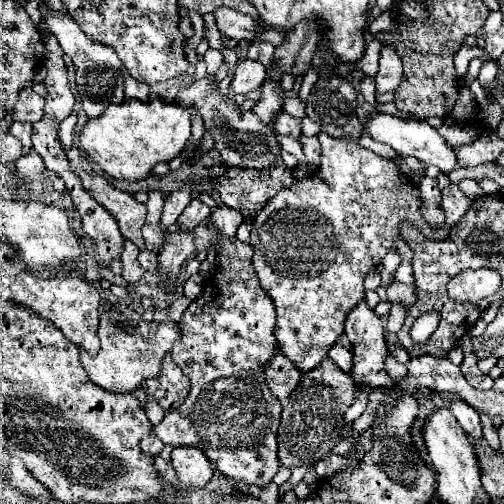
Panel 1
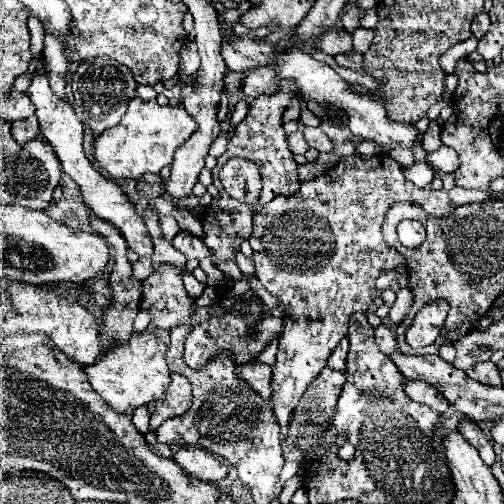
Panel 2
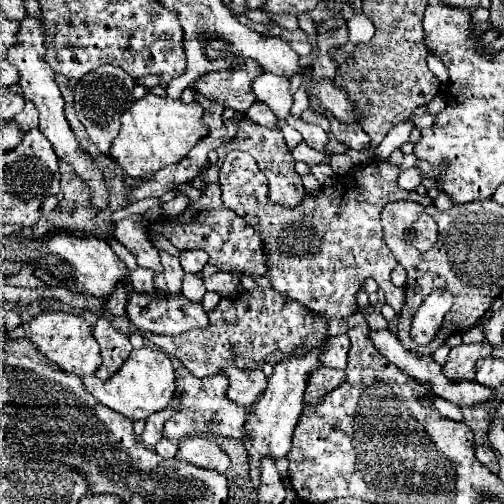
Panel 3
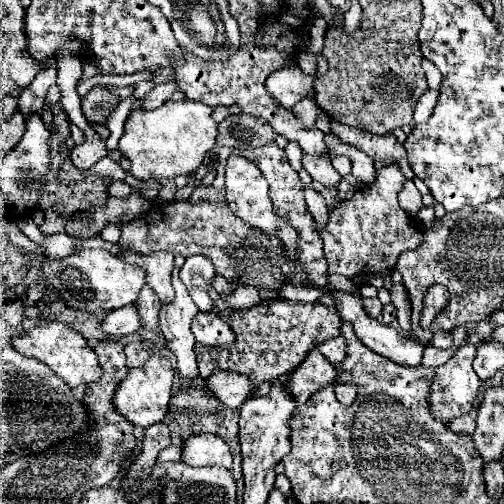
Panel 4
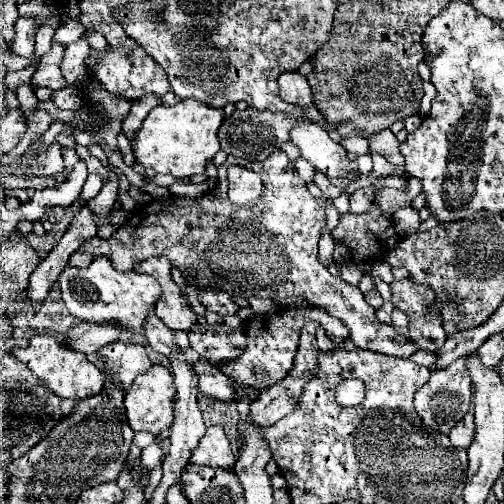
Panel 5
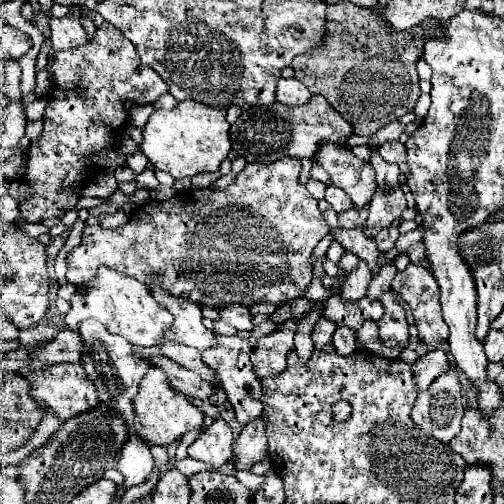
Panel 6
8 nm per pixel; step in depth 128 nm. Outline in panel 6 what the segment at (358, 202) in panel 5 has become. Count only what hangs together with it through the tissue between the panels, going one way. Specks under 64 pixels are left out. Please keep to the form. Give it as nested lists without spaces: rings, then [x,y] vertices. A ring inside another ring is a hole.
[[[350,208],[338,214],[338,224],[342,228],[364,228],[370,208]]]

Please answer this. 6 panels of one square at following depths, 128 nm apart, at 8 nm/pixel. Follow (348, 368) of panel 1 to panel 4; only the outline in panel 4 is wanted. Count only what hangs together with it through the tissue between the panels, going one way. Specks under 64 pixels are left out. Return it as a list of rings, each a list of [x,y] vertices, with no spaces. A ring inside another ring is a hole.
[[[340,336],[340,338],[332,338],[332,340],[326,340],[324,344],[320,344],[318,346],[318,350],[326,356],[326,360],[328,362],[332,362],[332,364],[338,364],[338,362],[342,362],[344,360],[344,356],[346,356],[346,340]]]

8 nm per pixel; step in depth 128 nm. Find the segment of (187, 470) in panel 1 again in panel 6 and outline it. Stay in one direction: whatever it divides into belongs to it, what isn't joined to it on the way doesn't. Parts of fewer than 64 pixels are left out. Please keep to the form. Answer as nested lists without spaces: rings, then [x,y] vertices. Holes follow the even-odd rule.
[[[218,418],[200,434],[200,438],[194,440],[188,448],[188,456],[216,470],[232,460],[232,440],[234,436],[230,426]]]

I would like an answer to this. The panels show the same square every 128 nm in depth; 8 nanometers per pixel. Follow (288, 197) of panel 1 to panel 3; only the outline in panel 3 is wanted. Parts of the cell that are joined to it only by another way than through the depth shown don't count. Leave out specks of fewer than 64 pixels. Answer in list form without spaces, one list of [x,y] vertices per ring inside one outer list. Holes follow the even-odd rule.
[[[292,114],[286,118],[286,122],[288,122],[290,126],[294,126],[294,128],[300,132],[303,140],[309,146],[319,151],[326,149],[328,136],[320,126],[308,124],[308,122],[304,122],[304,120],[296,120],[296,118],[292,118]],[[240,150],[228,152],[228,156],[222,162],[220,168],[220,188],[222,188],[222,200],[228,208],[234,208],[256,232],[260,232],[262,244],[264,244],[264,262],[266,262],[266,278],[270,280],[272,288],[290,300],[296,300],[304,304],[312,314],[324,316],[328,320],[328,332],[324,336],[324,342],[348,332],[346,318],[358,310],[356,304],[356,292],[364,288],[366,278],[374,278],[378,286],[386,294],[386,302],[396,310],[396,314],[402,312],[404,306],[404,290],[396,288],[390,282],[390,272],[396,266],[396,258],[388,250],[388,246],[382,240],[382,226],[380,226],[380,210],[386,202],[392,200],[416,200],[424,206],[432,204],[432,198],[420,196],[418,192],[408,192],[398,188],[398,174],[400,168],[390,162],[370,162],[360,164],[354,168],[352,174],[338,176],[338,184],[320,188],[318,194],[306,194],[304,200],[296,208],[272,204],[266,196],[268,184],[266,176],[260,172],[256,160]],[[324,342],[300,358],[288,358],[288,360],[282,360],[280,364],[276,364],[274,374],[268,380],[266,392],[252,406],[252,416],[246,420],[244,428],[252,436],[252,440],[246,442],[246,450],[248,450],[248,458],[250,458],[250,478],[254,482],[254,488],[258,488],[258,482],[260,482],[262,456],[270,454],[272,458],[282,458],[290,450],[292,432],[294,432],[294,426],[300,418],[302,404],[304,404],[304,390],[308,384],[308,376],[310,376],[310,372],[314,372],[316,368],[322,366],[320,364],[322,352],[324,352]]]

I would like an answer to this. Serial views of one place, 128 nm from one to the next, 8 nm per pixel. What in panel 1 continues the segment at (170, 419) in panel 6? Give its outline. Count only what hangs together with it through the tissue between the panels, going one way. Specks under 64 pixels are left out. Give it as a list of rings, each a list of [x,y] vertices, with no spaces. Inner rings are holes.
[[[114,302],[100,314],[98,336],[102,346],[96,356],[88,356],[88,352],[80,348],[80,362],[88,378],[108,392],[130,392],[136,390],[144,378],[160,372],[164,354],[170,352],[180,340],[180,326],[176,322],[146,322],[142,320],[142,312],[138,312],[134,306]]]

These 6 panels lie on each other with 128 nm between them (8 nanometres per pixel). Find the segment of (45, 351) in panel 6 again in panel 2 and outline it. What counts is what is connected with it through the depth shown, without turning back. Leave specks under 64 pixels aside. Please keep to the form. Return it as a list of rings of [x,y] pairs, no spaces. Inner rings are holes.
[[[162,264],[142,282],[142,304],[152,316],[152,324],[160,330],[170,330],[186,324],[196,310],[194,300],[186,294],[182,272]]]

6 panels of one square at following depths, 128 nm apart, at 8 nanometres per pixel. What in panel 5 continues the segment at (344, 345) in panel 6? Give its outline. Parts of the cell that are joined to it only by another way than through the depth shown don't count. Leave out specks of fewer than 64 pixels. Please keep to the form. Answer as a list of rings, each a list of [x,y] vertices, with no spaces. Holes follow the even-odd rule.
[[[306,308],[306,310],[276,310],[276,312],[268,312],[268,314],[256,314],[254,318],[250,318],[246,322],[244,334],[246,334],[246,348],[242,352],[240,358],[230,360],[230,364],[216,364],[216,368],[220,368],[226,376],[230,376],[236,384],[246,386],[246,388],[254,388],[254,390],[264,390],[270,388],[274,382],[282,380],[284,376],[288,376],[296,350],[298,350],[298,342],[300,342],[300,328],[308,322],[318,322],[328,336],[340,344],[348,338],[348,328],[344,328],[344,324],[340,324],[340,320],[336,320],[334,316],[330,316],[328,312],[324,312],[322,308]]]

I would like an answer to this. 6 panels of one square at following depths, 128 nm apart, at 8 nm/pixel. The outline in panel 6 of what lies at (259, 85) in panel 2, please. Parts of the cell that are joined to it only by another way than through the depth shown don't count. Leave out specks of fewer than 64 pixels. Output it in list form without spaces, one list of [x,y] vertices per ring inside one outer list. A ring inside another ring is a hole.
[[[280,78],[278,80],[276,100],[280,104],[300,106],[300,104],[306,104],[310,98],[312,98],[312,92],[298,78]]]

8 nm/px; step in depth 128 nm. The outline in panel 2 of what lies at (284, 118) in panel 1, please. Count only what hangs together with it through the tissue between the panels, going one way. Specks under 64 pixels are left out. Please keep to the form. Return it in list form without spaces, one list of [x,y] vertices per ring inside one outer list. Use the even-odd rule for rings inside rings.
[[[300,130],[288,136],[288,148],[292,154],[304,154],[308,150],[308,142],[304,140],[304,134]]]

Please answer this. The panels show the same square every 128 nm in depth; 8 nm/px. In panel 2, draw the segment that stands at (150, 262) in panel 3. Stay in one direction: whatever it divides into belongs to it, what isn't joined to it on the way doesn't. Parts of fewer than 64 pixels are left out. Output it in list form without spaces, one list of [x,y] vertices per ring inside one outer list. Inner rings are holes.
[[[36,74],[28,92],[30,100],[34,102],[36,106],[36,116],[40,120],[40,132],[42,136],[52,144],[64,172],[78,184],[82,196],[84,196],[84,202],[86,206],[102,220],[108,220],[110,224],[114,224],[120,234],[126,238],[128,242],[128,248],[134,250],[140,258],[150,258],[152,256],[152,240],[146,232],[146,226],[142,222],[142,216],[136,212],[136,206],[128,200],[128,196],[120,190],[120,186],[116,186],[112,180],[104,178],[94,166],[94,162],[90,158],[86,158],[84,150],[82,150],[82,134],[84,134],[84,126],[82,122],[78,120],[78,116],[74,114],[74,108],[66,102],[62,102],[50,88],[48,80],[44,78],[44,74]]]

